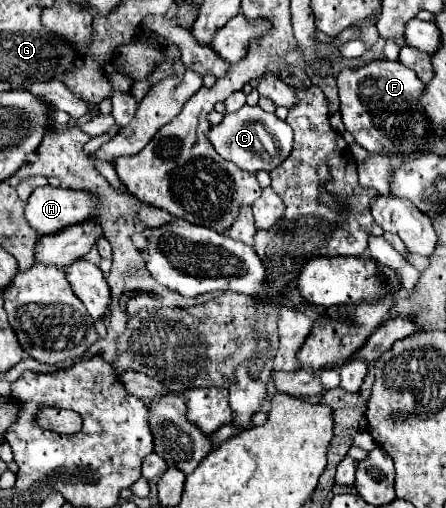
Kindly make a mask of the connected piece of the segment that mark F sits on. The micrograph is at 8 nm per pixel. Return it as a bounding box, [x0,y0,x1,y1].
[336,59,430,155]

